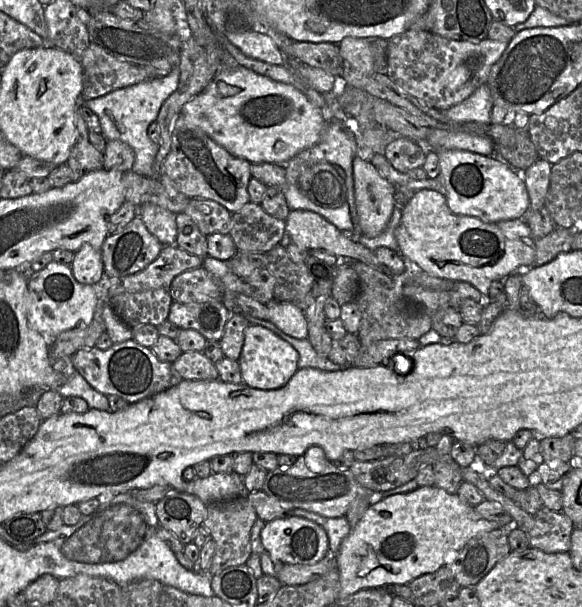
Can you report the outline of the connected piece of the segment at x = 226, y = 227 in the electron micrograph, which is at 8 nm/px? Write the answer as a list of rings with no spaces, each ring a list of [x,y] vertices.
[[[191,199],[184,212],[205,236],[229,234],[232,213],[220,204],[206,199]]]

